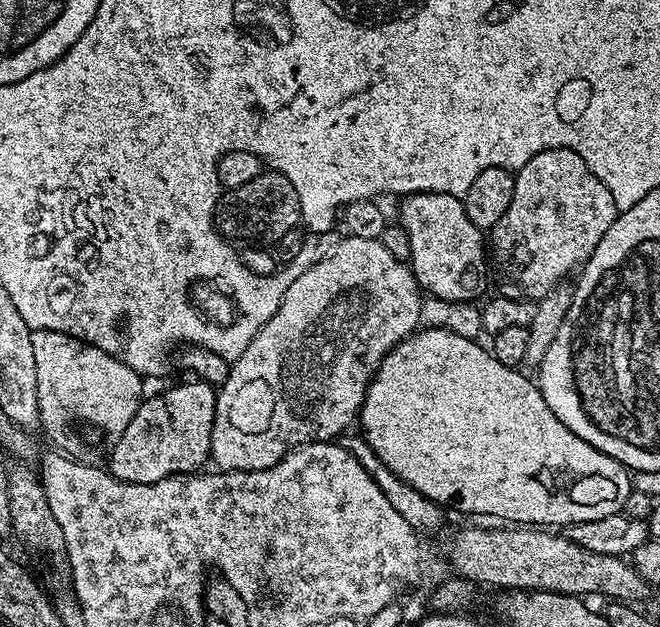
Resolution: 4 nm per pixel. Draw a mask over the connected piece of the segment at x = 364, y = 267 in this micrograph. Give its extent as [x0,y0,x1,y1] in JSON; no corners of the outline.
[210,235,422,472]

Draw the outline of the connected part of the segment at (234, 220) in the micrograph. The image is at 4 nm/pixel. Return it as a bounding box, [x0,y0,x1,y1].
[214,170,301,246]

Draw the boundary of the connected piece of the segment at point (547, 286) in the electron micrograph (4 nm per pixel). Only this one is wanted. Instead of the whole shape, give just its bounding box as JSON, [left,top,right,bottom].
[490,150,618,302]

